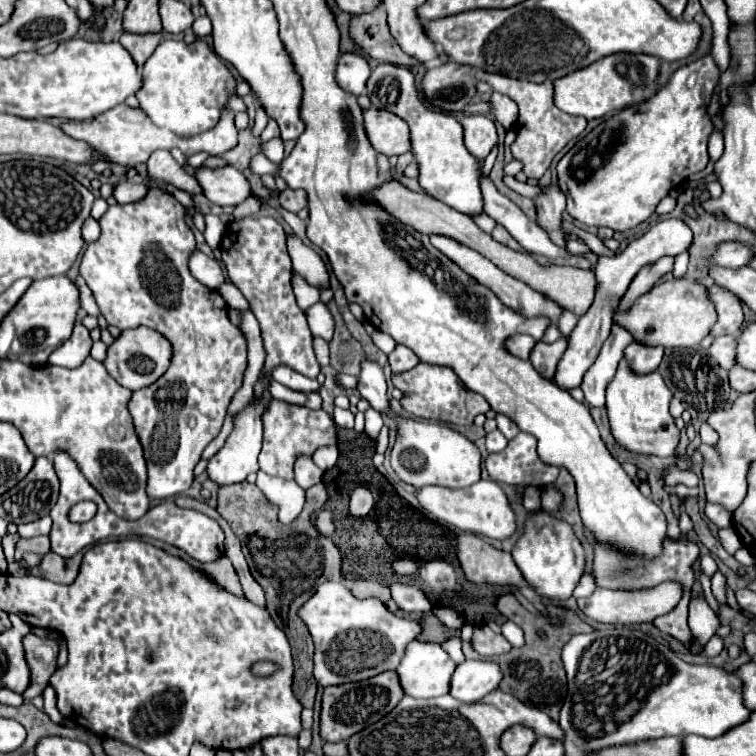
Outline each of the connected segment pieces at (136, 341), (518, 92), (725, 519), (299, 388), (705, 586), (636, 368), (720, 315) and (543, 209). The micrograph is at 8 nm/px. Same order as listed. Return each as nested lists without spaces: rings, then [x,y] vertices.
[[[139,326],[131,330],[123,330],[119,338],[111,346],[107,346],[107,358],[103,360],[105,370],[111,378],[115,378],[121,386],[129,390],[139,390],[143,386],[149,386],[153,380],[157,380],[165,368],[169,366],[169,342],[155,330]]]
[[[477,70],[475,76],[477,76],[477,80],[487,82],[495,92],[501,92],[501,94],[509,96],[513,102],[517,102],[517,106],[519,106],[519,116],[515,122],[517,140],[511,144],[511,154],[515,160],[519,160],[523,164],[523,174],[527,178],[539,180],[545,174],[545,170],[551,166],[553,156],[569,140],[579,136],[587,126],[587,120],[581,116],[565,114],[565,122],[563,122],[563,112],[553,106],[553,82],[527,84],[527,80],[509,80],[507,76],[497,76],[497,74],[481,72],[481,70]]]
[[[707,502],[705,504],[705,516],[717,524],[717,528],[727,528],[732,525],[731,512],[727,508],[723,508],[721,504],[713,504],[713,502]]]
[[[285,366],[273,370],[273,380],[277,380],[279,384],[283,384],[283,386],[295,390],[295,392],[303,392],[303,394],[305,392],[311,394],[311,392],[319,392],[321,390],[321,384],[317,380],[301,376],[299,372],[293,372],[291,368],[285,368]]]
[[[701,574],[701,576],[699,576],[699,582],[701,582],[701,590],[703,590],[703,596],[705,596],[707,604],[709,604],[709,606],[715,610],[715,614],[719,616],[721,610],[719,610],[719,604],[717,604],[717,600],[715,600],[713,592],[711,592],[711,580],[709,580],[705,574]]]
[[[633,342],[625,348],[625,362],[639,376],[655,372],[661,358],[663,358],[663,348],[641,348],[641,344]]]
[[[717,284],[709,288],[709,300],[715,304],[715,312],[717,312],[717,322],[711,328],[711,336],[715,338],[725,334],[731,334],[731,336],[739,334],[745,320],[741,300],[733,292]]]
[[[547,186],[543,188],[543,196],[535,198],[537,206],[537,224],[549,234],[551,242],[559,248],[567,246],[567,232],[563,230],[561,214],[565,210],[565,196],[559,188]]]

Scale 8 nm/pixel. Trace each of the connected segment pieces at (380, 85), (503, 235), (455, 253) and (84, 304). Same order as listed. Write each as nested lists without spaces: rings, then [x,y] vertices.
[[[379,64],[367,80],[367,94],[375,108],[389,110],[409,124],[411,152],[419,164],[419,186],[435,200],[441,200],[447,206],[465,212],[467,216],[483,214],[479,160],[465,148],[461,124],[453,116],[433,112],[433,108],[427,108],[423,104],[415,88],[413,72],[393,64]]]
[[[497,226],[497,230],[493,230],[491,232],[491,236],[497,240],[497,242],[501,242],[501,244],[505,244],[505,246],[509,246],[509,248],[513,248],[513,250],[519,250],[519,252],[525,252],[511,236],[509,236],[509,232],[507,230],[503,230],[503,228],[499,228]]]
[[[431,236],[431,244],[433,244],[441,254],[445,254],[451,262],[455,262],[463,272],[467,272],[467,274],[473,276],[479,284],[483,284],[485,288],[489,288],[489,290],[491,290],[507,308],[511,308],[513,312],[517,312],[517,314],[521,314],[521,316],[529,316],[529,318],[539,318],[539,316],[543,316],[543,318],[549,318],[551,324],[557,324],[557,322],[559,322],[559,318],[561,318],[561,314],[563,314],[563,308],[561,308],[557,302],[549,300],[549,298],[543,296],[541,292],[533,290],[533,288],[527,286],[525,282],[521,282],[521,280],[517,280],[517,278],[505,274],[505,272],[499,270],[493,262],[489,262],[487,258],[481,258],[479,252],[475,252],[475,250],[471,250],[471,248],[465,248],[463,244],[455,242],[455,240],[449,240],[449,238],[445,238],[445,236]]]
[[[77,276],[75,282],[77,282],[79,294],[81,294],[81,308],[83,308],[87,314],[91,314],[91,316],[99,316],[99,308],[97,308],[97,304],[95,304],[93,294],[89,292],[89,286],[85,284],[85,280],[83,280],[81,276]]]

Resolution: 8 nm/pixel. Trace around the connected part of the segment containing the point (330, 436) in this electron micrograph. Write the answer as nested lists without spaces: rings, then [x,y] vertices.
[[[273,400],[263,416],[263,426],[265,426],[265,450],[261,452],[259,468],[269,476],[279,476],[285,480],[293,478],[293,462],[297,454],[311,456],[319,446],[337,444],[335,422],[323,410],[313,412],[309,408],[297,408],[287,402]]]

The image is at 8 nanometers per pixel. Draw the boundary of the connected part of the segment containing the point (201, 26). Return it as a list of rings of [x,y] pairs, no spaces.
[[[199,16],[195,22],[193,22],[193,32],[197,36],[207,36],[211,34],[211,20],[209,16]]]

